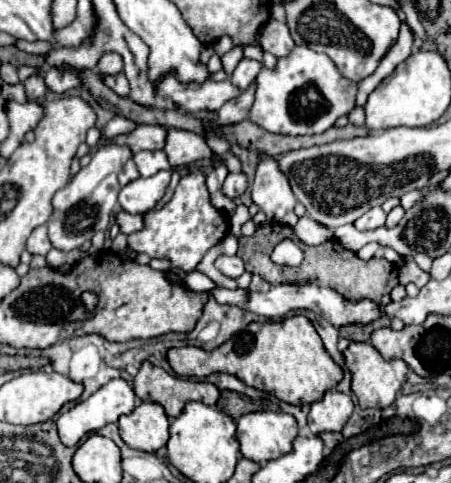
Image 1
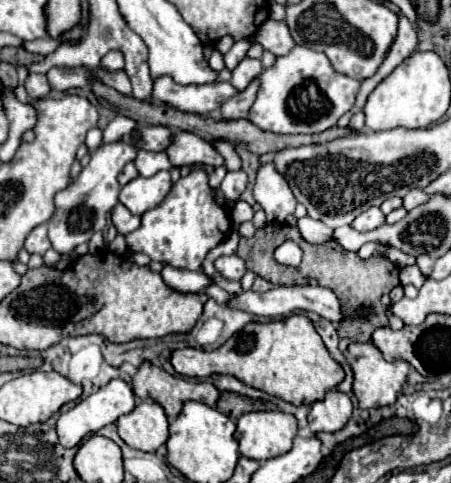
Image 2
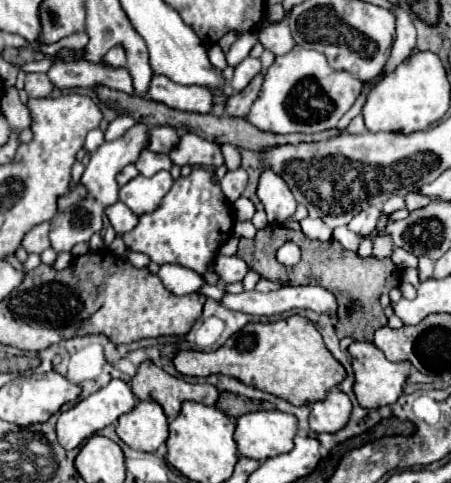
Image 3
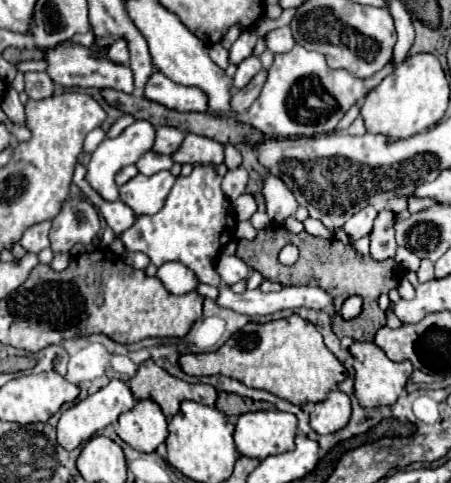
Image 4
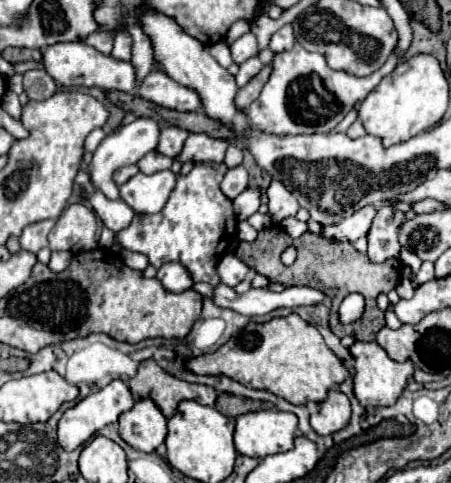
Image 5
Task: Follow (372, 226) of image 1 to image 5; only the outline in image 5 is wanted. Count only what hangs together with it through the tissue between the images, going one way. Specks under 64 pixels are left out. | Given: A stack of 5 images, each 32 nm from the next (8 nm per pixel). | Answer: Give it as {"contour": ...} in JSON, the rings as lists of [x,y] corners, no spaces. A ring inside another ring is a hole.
{"contour":[[[362,208],[354,212],[348,220],[342,220],[340,224],[324,226],[324,238],[334,240],[334,242],[340,242],[340,240],[356,242],[358,238],[368,234],[368,228],[372,226],[374,216],[376,216],[374,208]]]}

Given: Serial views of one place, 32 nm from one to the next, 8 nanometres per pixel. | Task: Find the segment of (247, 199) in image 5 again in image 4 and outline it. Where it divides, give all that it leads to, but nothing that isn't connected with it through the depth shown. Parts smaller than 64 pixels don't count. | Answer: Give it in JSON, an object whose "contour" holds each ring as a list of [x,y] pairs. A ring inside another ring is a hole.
{"contour":[[[242,194],[240,198],[236,198],[232,202],[234,206],[234,214],[236,214],[236,220],[250,220],[252,214],[256,212],[256,202],[250,194]]]}

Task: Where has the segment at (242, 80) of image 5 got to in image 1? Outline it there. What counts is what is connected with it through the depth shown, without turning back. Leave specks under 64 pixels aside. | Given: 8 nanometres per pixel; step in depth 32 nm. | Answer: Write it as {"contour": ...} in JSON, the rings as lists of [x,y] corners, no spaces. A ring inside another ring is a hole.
{"contour":[[[240,60],[240,64],[236,66],[234,74],[230,76],[230,82],[236,84],[242,90],[248,90],[250,84],[256,80],[256,74],[260,70],[260,62],[258,60]]]}

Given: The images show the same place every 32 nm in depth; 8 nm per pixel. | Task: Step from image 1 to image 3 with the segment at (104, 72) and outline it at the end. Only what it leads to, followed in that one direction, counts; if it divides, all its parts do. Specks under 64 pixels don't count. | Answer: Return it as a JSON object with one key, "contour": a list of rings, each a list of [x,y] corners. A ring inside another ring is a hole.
{"contour":[[[116,46],[116,48],[112,48],[102,60],[104,60],[104,64],[110,66],[110,68],[122,68],[122,66],[126,64],[126,54],[124,54],[124,50],[122,50],[120,46]]]}

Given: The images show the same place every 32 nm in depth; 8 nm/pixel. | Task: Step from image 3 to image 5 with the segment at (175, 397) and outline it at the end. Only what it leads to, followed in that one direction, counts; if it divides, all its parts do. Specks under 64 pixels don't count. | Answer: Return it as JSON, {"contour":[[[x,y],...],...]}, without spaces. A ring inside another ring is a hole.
{"contour":[[[144,360],[138,366],[138,372],[128,382],[130,392],[136,400],[150,398],[162,410],[166,418],[170,418],[182,400],[194,400],[204,406],[214,406],[216,390],[206,384],[188,384],[164,372],[154,360]]]}

